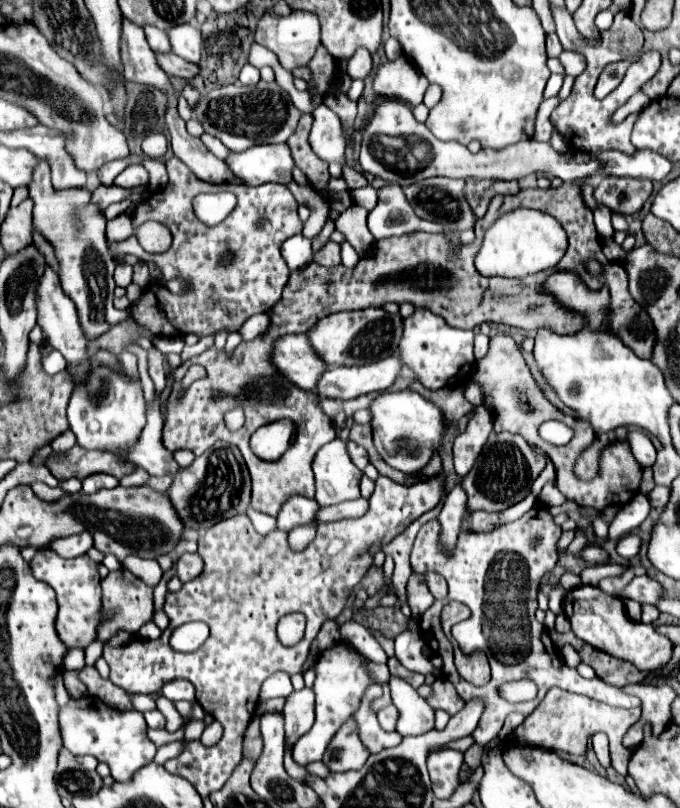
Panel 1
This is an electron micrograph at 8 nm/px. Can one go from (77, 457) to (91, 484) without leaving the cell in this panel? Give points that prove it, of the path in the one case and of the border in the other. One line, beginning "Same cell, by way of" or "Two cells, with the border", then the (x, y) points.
Two cells, with the border (82, 481), (84, 480), (84, 478), (87, 478), (92, 474), (99, 473), (111, 474), (112, 476), (115, 476), (119, 479)

